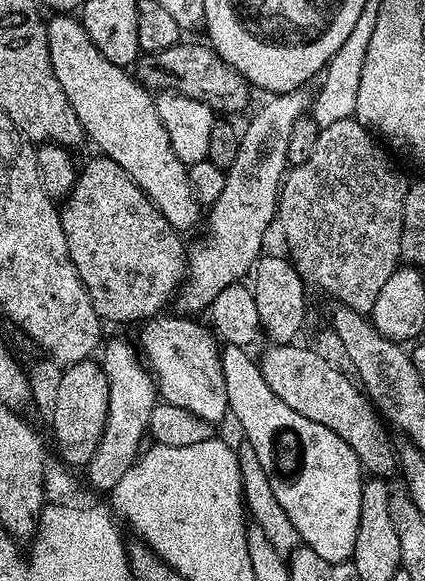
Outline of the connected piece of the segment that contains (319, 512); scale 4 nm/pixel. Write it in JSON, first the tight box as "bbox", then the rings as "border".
{"bbox":[220,345,366,562],"border":[[[225,345],[220,351],[222,380],[226,384],[231,417],[240,421],[248,437],[245,438],[247,445],[254,448],[254,456],[258,456],[258,464],[262,464],[262,472],[266,472],[266,480],[270,480],[270,489],[278,504],[282,504],[282,512],[290,516],[290,524],[294,524],[301,543],[314,548],[322,560],[347,562],[354,552],[354,540],[358,536],[358,512],[362,508],[362,488],[366,481],[358,456],[354,456],[354,448],[350,448],[342,436],[330,432],[330,428],[322,424],[314,424],[314,420],[306,420],[306,416],[298,416],[294,408],[282,404],[282,400],[266,388],[257,359],[248,353],[245,347],[230,345]]]}

